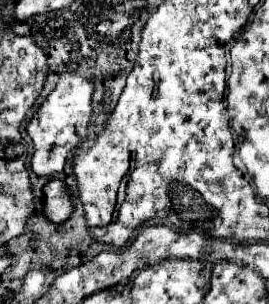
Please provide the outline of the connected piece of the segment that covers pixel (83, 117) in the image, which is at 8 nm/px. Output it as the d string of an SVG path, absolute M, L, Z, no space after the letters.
M61 75L57 87L49 93L49 97L41 103L35 117L27 125L27 135L33 141L33 159L31 169L37 177L61 173L65 169L67 159L77 149L81 141L81 127L87 131L89 115L91 115L91 95L93 95L93 79L81 75Z

